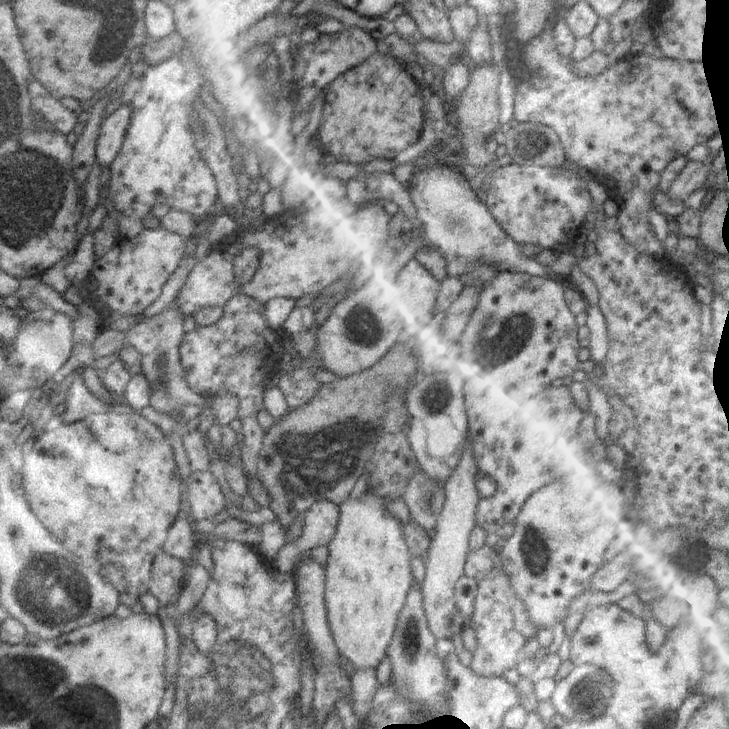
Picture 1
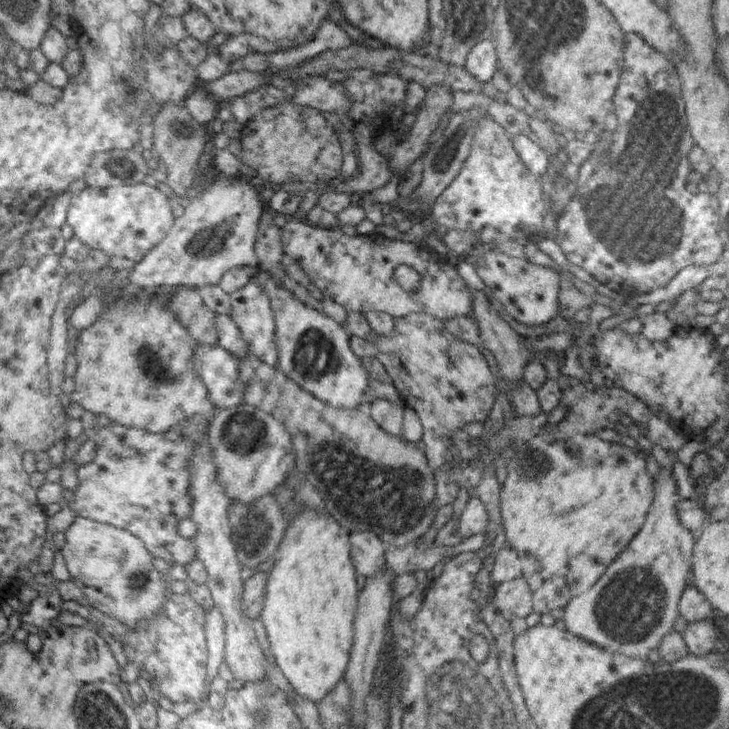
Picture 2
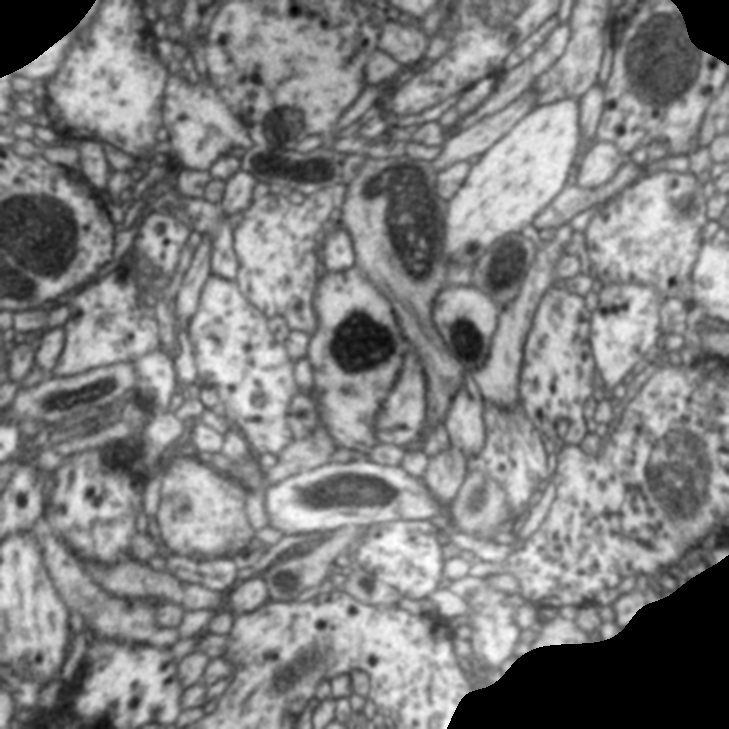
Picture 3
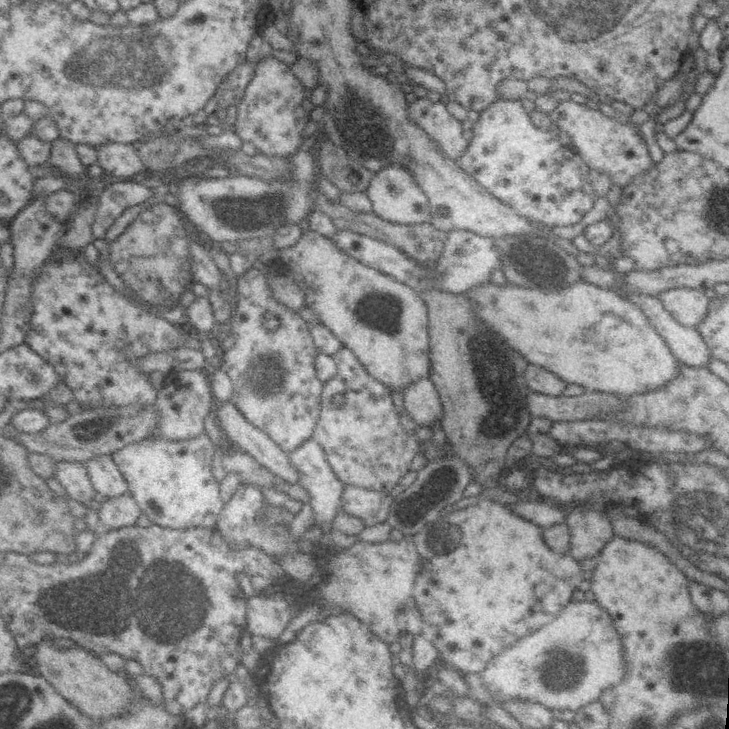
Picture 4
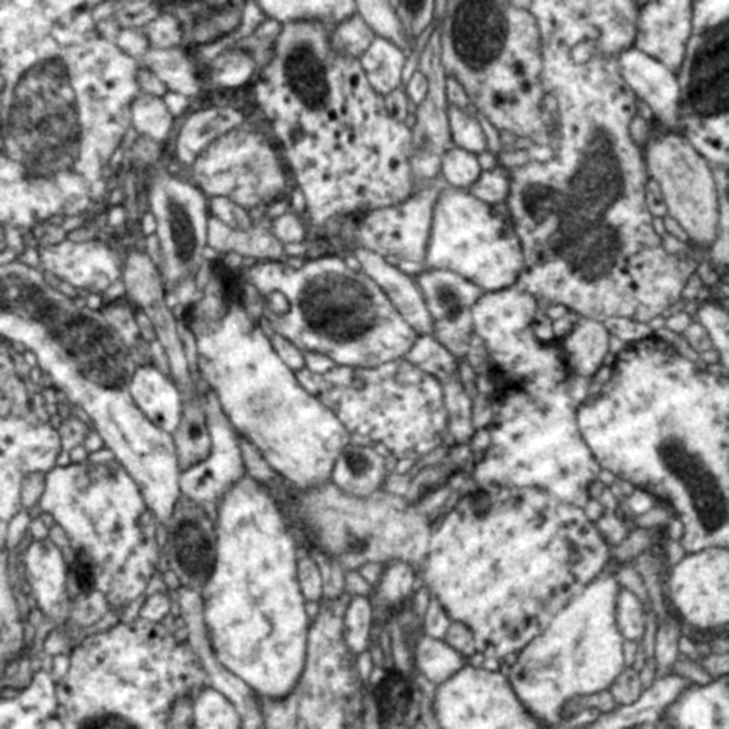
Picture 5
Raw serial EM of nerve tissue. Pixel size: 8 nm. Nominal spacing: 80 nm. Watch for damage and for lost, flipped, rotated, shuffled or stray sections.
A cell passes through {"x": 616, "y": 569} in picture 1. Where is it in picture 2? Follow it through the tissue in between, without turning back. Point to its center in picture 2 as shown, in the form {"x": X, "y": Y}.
{"x": 172, "y": 654}

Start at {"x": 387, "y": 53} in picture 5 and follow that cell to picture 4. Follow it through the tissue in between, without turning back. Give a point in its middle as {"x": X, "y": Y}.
{"x": 21, "y": 374}

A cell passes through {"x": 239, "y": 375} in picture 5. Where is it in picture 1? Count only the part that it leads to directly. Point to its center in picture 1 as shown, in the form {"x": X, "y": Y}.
{"x": 357, "y": 332}

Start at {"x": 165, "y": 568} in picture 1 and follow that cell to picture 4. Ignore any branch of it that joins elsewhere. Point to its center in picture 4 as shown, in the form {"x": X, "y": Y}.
{"x": 590, "y": 529}

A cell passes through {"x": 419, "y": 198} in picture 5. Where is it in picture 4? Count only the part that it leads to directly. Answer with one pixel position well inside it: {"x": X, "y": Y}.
{"x": 182, "y": 404}

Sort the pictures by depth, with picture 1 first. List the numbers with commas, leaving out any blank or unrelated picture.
1, 2, 3, 4, 5

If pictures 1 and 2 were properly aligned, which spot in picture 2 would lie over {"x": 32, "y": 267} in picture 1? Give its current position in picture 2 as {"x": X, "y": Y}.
{"x": 627, "y": 284}

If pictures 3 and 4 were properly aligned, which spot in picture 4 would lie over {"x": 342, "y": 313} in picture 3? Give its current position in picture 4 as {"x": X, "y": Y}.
{"x": 385, "y": 340}

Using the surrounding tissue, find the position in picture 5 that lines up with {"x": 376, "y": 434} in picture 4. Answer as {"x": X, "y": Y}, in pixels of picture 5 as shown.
{"x": 387, "y": 422}

